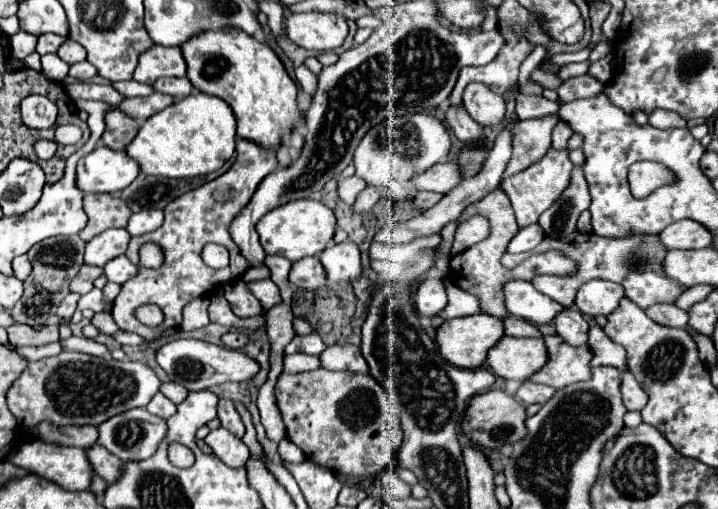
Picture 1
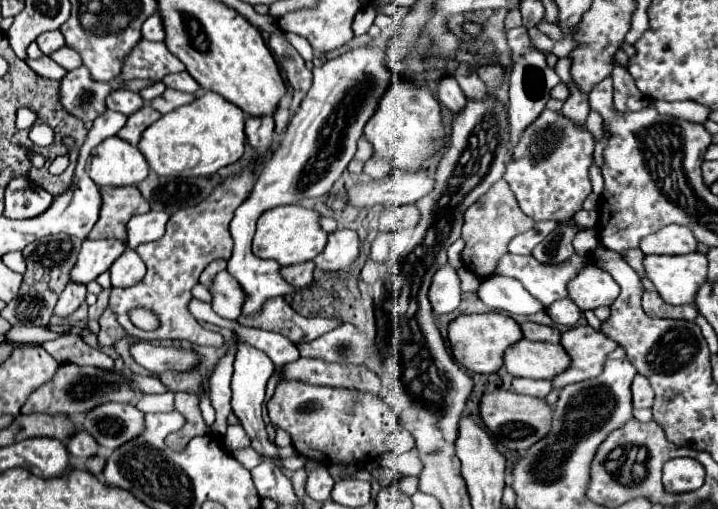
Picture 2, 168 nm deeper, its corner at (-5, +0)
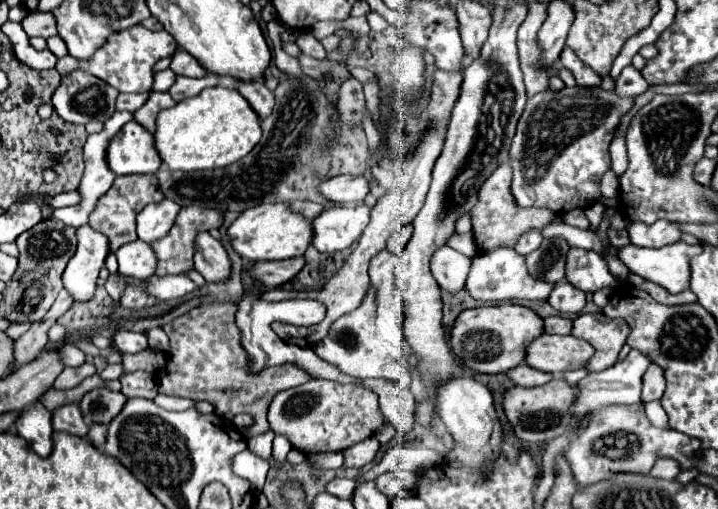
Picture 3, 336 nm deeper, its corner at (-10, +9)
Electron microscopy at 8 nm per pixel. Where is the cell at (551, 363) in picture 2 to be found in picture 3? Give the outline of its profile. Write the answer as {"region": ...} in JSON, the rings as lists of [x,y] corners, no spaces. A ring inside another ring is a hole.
{"region":[[[543,334],[527,346],[525,362],[531,368],[539,368],[541,372],[561,374],[567,370],[583,368],[589,358],[595,354],[595,348],[581,338],[575,336],[553,336]]]}

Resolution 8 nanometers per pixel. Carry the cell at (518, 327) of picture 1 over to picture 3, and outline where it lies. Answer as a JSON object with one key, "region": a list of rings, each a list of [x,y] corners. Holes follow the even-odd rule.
{"region":[[[561,316],[545,318],[547,334],[571,334],[571,328],[573,328],[573,322],[569,318],[561,318]]]}

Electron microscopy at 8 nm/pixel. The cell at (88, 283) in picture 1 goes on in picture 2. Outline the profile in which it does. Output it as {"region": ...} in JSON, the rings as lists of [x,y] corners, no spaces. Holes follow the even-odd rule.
{"region":[[[70,281],[70,283],[66,285],[66,289],[62,291],[60,299],[58,299],[56,313],[58,313],[58,315],[68,315],[68,313],[72,313],[72,311],[84,301],[86,293],[88,293],[88,291],[86,291],[86,285],[78,285],[78,283]]]}

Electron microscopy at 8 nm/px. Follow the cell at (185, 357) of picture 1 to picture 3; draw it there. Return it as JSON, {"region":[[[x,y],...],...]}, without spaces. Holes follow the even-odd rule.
{"region":[[[119,330],[113,336],[113,346],[125,354],[137,354],[147,348],[147,334],[143,332],[127,332]]]}

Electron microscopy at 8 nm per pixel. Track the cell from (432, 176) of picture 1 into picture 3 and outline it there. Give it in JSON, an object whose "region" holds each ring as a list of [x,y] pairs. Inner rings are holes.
{"region":[[[335,176],[319,184],[319,194],[337,204],[359,204],[369,194],[369,182],[363,176]]]}

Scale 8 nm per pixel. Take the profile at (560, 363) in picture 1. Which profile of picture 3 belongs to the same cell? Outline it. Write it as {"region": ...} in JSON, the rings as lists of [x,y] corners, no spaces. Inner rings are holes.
{"region":[[[601,312],[581,314],[573,320],[573,336],[589,340],[595,348],[595,354],[587,364],[589,372],[601,372],[613,366],[629,332],[629,324],[623,318],[607,318]]]}

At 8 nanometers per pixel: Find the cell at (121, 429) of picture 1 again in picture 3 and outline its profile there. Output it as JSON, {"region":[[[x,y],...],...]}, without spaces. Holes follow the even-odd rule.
{"region":[[[95,388],[87,394],[83,394],[79,408],[81,408],[87,424],[91,424],[91,422],[109,424],[123,410],[125,402],[127,402],[127,398],[121,392],[113,392],[107,388]]]}

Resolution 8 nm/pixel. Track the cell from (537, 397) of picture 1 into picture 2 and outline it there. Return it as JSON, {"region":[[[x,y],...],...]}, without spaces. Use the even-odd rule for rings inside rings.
{"region":[[[514,379],[512,381],[512,389],[516,393],[524,393],[524,395],[532,395],[532,397],[540,397],[544,399],[550,391],[552,391],[552,383],[550,381],[540,381],[540,379]]]}

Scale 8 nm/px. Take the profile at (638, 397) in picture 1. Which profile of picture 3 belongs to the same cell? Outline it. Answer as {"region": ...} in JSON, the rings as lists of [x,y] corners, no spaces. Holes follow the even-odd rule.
{"region":[[[651,364],[643,376],[643,402],[659,400],[663,392],[665,392],[663,368],[659,368],[657,364]]]}

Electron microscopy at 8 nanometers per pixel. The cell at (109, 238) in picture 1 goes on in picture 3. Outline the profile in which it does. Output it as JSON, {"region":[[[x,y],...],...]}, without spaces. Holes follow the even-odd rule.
{"region":[[[79,226],[77,228],[77,252],[69,260],[69,264],[63,272],[63,288],[71,294],[71,298],[75,302],[87,302],[87,300],[93,298],[95,288],[97,288],[99,270],[105,266],[105,256],[107,254],[109,254],[109,246],[107,246],[107,238],[103,234],[91,230],[89,226]]]}

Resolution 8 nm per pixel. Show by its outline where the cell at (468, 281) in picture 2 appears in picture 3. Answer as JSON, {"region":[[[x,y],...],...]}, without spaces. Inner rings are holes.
{"region":[[[497,248],[473,258],[465,288],[475,300],[547,300],[553,284],[531,278],[525,266],[525,258],[519,256],[513,248]]]}

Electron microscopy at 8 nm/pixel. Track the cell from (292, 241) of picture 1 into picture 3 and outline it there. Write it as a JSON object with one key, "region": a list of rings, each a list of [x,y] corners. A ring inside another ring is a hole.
{"region":[[[259,204],[255,208],[247,208],[227,228],[229,244],[247,262],[303,256],[303,252],[311,244],[311,236],[311,222],[297,212],[291,212],[287,204]]]}

